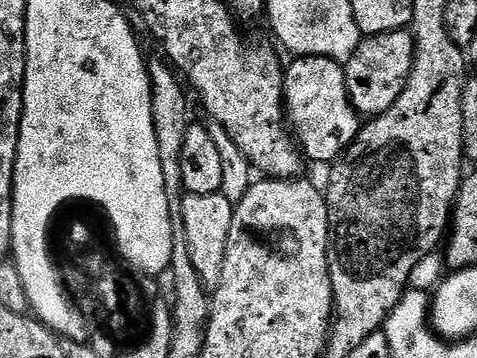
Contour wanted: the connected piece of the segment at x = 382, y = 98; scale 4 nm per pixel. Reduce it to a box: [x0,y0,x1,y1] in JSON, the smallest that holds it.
[344,29,415,116]

